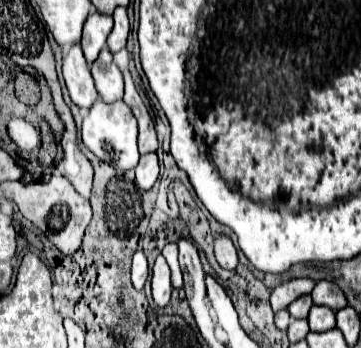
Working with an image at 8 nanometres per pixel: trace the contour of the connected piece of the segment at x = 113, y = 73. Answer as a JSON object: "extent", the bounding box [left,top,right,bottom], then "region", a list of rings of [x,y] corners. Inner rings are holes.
{"extent":[91,49,123,103],"region":[[[103,49],[99,53],[97,61],[91,65],[91,75],[103,101],[113,103],[123,97],[123,75],[119,67],[113,63],[113,55],[109,49]]]}

